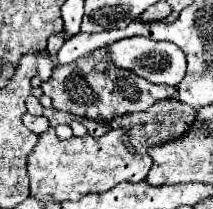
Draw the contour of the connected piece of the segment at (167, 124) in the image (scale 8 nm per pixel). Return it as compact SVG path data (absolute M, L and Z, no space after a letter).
M164 99L164 101L158 101L154 103L148 111L142 111L142 113L130 113L130 115L124 115L124 117L118 117L114 119L112 123L98 123L98 121L90 121L90 119L78 119L80 123L86 125L88 133L92 137L100 137L104 135L106 131L110 129L124 129L124 133L128 135L130 139L130 145L136 149L136 153L142 153L146 155L150 147L154 145L164 145L168 141L174 141L174 139L180 139L188 129L190 129L190 123L194 123L194 115L196 115L196 109L194 107L186 107L186 103L180 103L176 99Z

